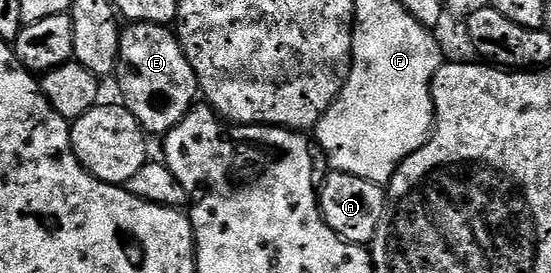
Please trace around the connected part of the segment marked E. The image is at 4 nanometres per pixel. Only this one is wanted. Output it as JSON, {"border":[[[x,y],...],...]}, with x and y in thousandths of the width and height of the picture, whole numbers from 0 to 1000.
{"border":[[[236,84],[221,106],[212,282],[227,396],[236,403],[238,421],[272,495],[312,484],[356,381],[363,341],[359,293],[341,231],[336,187],[330,183],[328,150],[299,92]]]}

